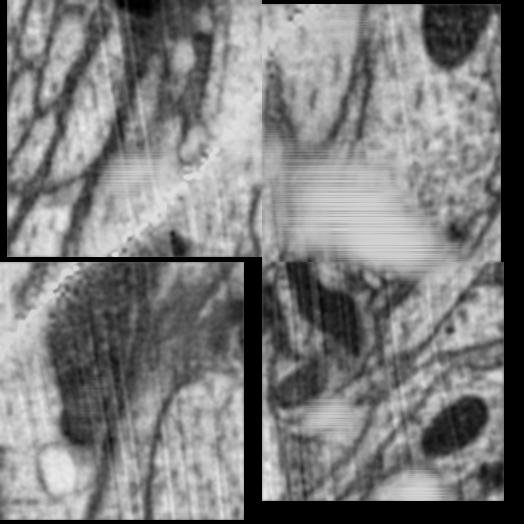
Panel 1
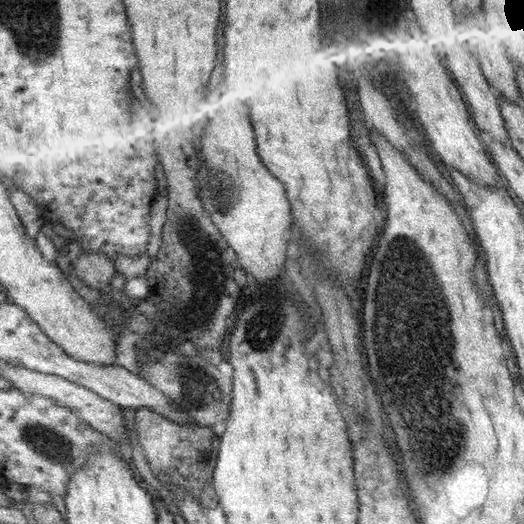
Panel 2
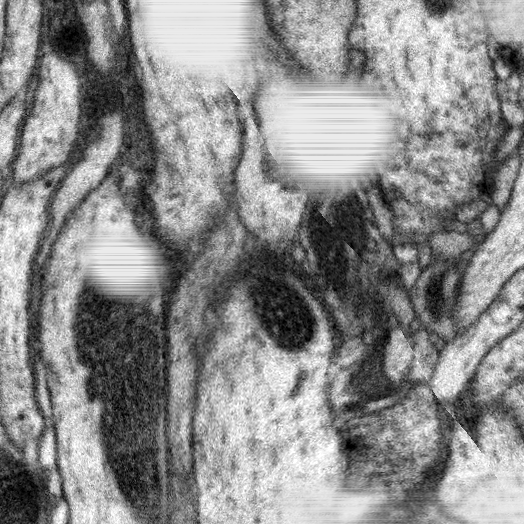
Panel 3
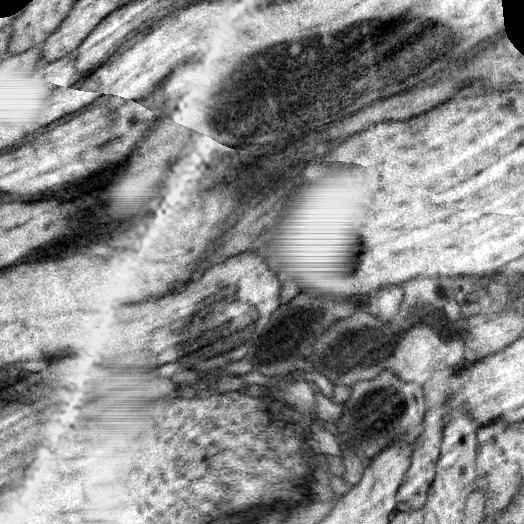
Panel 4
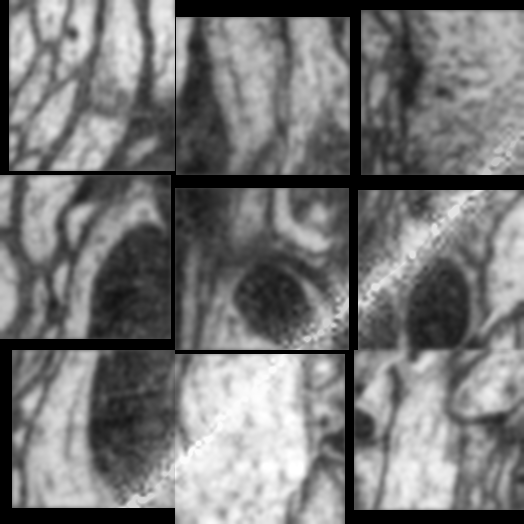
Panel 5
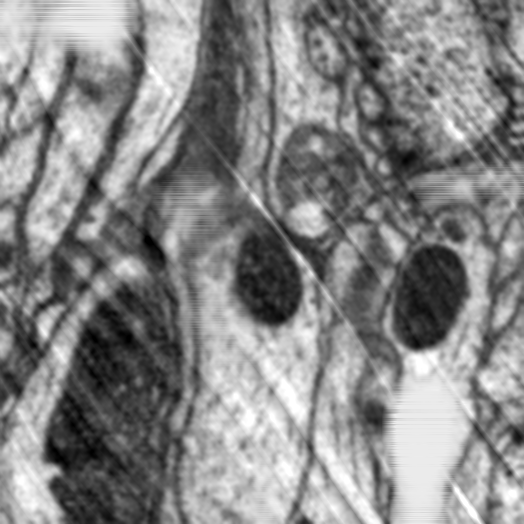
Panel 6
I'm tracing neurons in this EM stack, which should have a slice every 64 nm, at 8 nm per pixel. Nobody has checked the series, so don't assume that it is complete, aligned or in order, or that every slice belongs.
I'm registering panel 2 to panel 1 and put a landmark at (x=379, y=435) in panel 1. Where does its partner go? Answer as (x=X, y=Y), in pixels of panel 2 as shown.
(x=126, y=439)

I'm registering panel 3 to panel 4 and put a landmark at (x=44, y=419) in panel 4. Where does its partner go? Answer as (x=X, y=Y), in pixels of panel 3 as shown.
(x=302, y=10)

